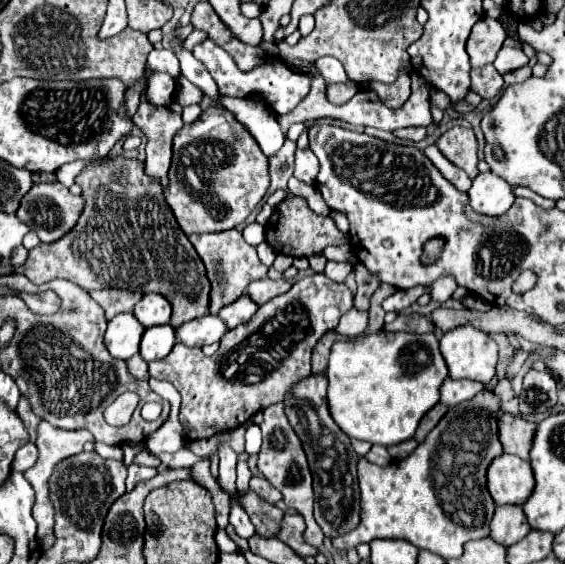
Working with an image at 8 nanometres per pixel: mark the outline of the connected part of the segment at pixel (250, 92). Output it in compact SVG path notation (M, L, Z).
M205 40L203 44L195 46L193 48L193 56L197 60L201 60L209 74L213 76L213 80L217 82L219 86L219 92L223 96L233 96L233 98L251 98L251 96L261 96L261 100L265 100L265 104L269 104L275 114L287 114L291 112L311 90L311 82L313 82L313 76L311 74L301 74L297 70L291 70L281 58L277 56L267 56L265 58L265 64L249 70L249 72L243 72L235 66L233 58L223 50L219 48L217 44L213 44L211 40Z

